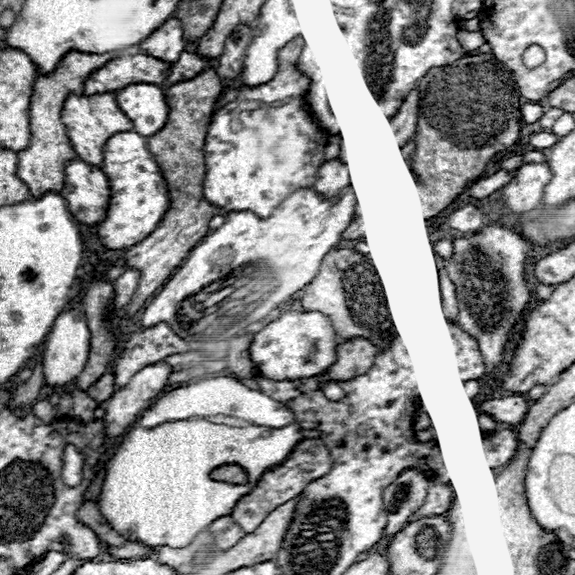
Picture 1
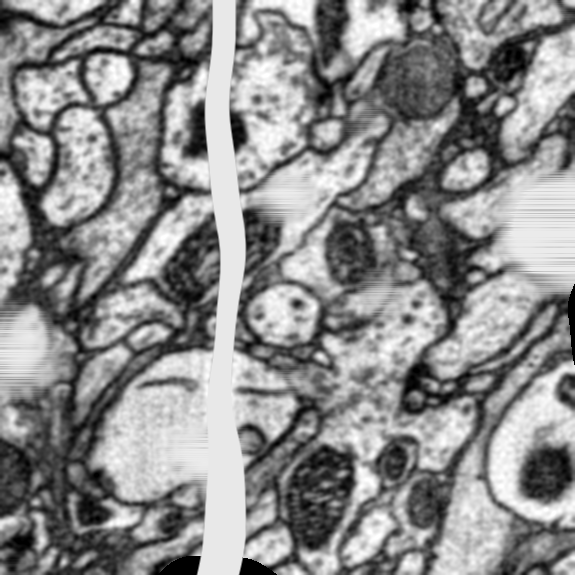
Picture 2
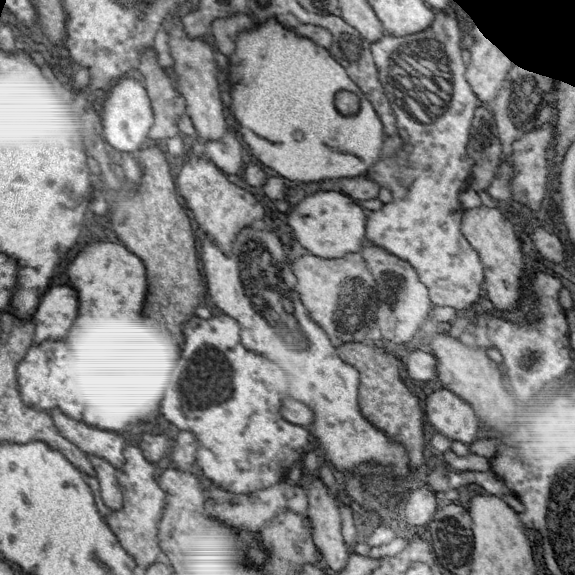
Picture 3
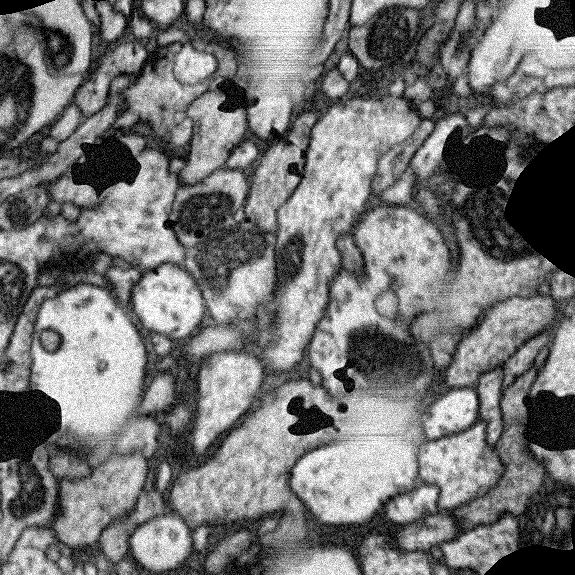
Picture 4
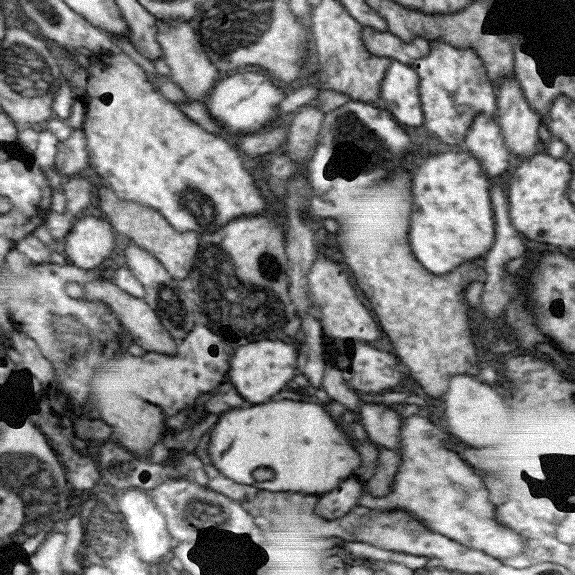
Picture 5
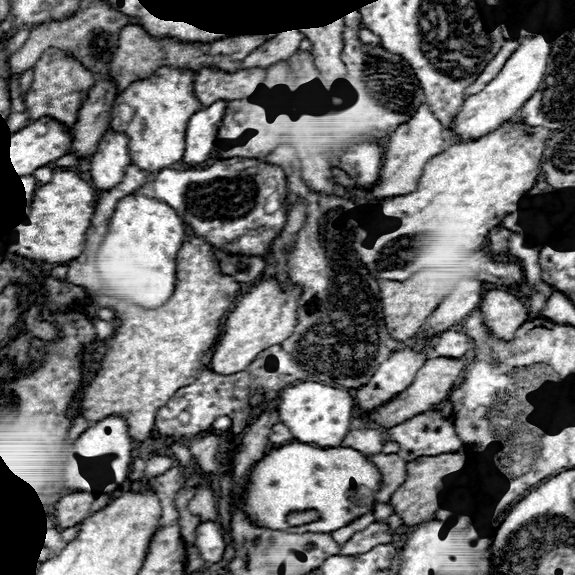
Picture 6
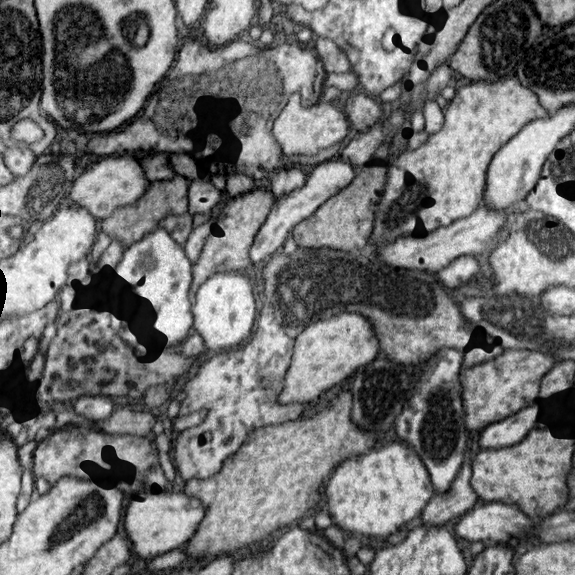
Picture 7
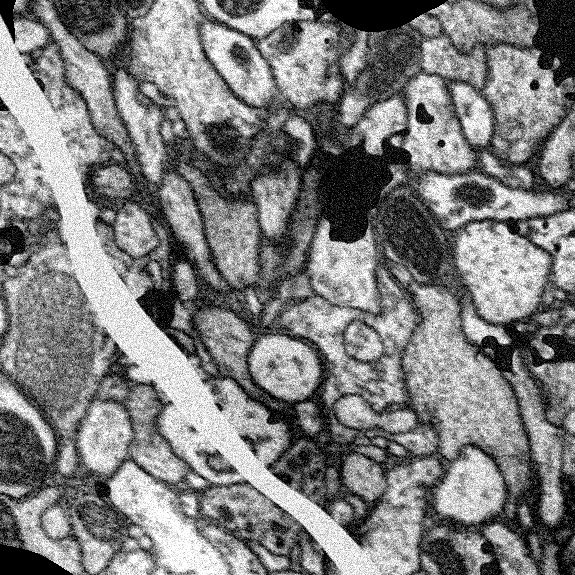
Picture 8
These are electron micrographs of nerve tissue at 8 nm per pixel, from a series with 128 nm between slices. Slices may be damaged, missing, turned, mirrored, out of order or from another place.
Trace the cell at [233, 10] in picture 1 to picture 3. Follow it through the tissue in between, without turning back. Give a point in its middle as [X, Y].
[187, 531]

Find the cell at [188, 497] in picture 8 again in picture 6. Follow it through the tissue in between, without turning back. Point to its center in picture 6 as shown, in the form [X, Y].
[362, 567]

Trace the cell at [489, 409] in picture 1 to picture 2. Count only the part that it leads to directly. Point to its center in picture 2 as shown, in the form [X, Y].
[482, 383]

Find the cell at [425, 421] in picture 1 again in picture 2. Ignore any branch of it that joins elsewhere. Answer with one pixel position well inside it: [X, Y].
[415, 400]

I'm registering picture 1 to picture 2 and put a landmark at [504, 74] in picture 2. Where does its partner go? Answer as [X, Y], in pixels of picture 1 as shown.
[556, 100]

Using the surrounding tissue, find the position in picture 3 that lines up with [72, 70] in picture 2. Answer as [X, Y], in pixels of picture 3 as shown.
[72, 394]

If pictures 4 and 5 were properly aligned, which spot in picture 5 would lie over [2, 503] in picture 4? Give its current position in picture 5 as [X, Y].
[414, 559]

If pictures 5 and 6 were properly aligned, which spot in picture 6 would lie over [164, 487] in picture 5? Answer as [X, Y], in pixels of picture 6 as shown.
[401, 541]

